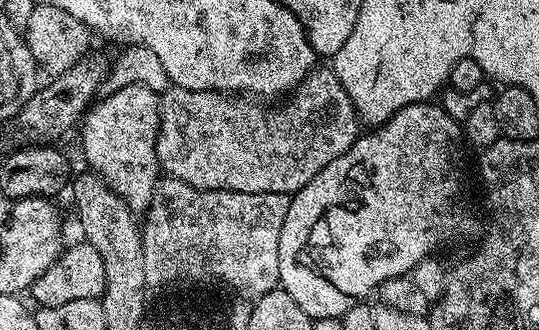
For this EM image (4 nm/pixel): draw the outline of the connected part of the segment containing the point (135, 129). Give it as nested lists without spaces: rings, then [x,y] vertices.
[[[128,85],[119,91],[102,96],[85,114],[83,124],[79,129],[81,145],[85,148],[86,159],[89,160],[88,168],[98,177],[103,178],[137,215],[144,214],[149,208],[153,191],[157,188],[159,180],[157,132],[160,126],[161,99],[159,94],[142,85]]]

